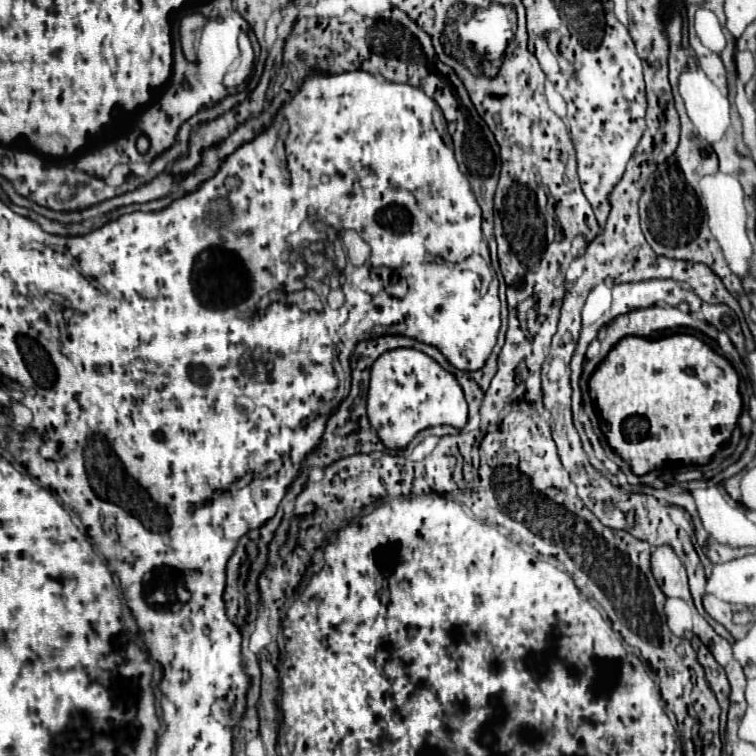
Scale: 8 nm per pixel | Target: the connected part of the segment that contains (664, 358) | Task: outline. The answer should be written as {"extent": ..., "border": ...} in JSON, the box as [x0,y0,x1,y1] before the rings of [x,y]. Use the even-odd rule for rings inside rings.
{"extent":[589,334,741,476],"border":[[[673,334],[659,340],[633,336],[623,338],[617,346],[613,346],[605,362],[597,366],[593,378],[589,380],[589,392],[601,412],[601,430],[609,446],[631,466],[637,476],[653,472],[665,460],[707,464],[709,458],[731,438],[741,414],[737,372],[705,342],[687,334]],[[629,416],[643,416],[649,422],[645,436],[641,432],[641,424],[629,424]]]}

